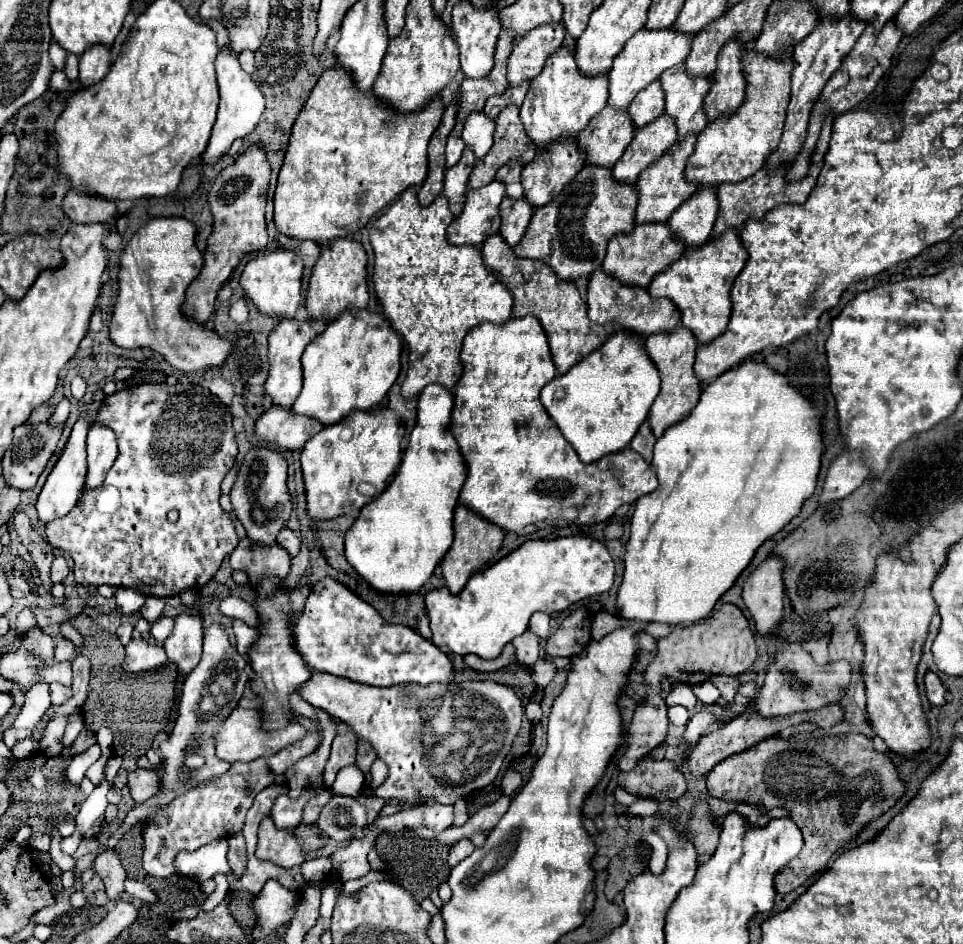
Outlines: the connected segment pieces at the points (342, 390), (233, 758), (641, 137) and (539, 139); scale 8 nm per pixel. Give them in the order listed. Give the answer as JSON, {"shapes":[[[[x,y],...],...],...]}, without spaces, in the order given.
{"shapes":[[[[368,309],[342,311],[304,351],[304,387],[292,405],[298,415],[318,419],[324,427],[342,421],[354,409],[368,411],[380,403],[400,373],[400,335],[388,319]]],[[[236,707],[228,719],[224,719],[224,723],[214,731],[214,741],[216,741],[216,757],[224,759],[228,763],[236,763],[236,761],[254,761],[258,757],[270,757],[274,753],[278,753],[282,747],[298,741],[304,737],[306,727],[300,721],[288,723],[282,729],[276,731],[262,731],[262,717],[258,709],[242,709]]],[[[662,113],[656,123],[648,123],[648,127],[634,133],[634,139],[626,147],[624,155],[612,167],[614,177],[622,183],[634,183],[638,175],[676,141],[676,123]]],[[[562,45],[548,57],[540,75],[530,81],[520,117],[528,137],[532,137],[532,141],[538,145],[538,151],[544,151],[546,145],[554,143],[562,135],[576,137],[608,103],[608,73],[600,73],[596,77],[582,75],[574,55],[574,47]]]]}

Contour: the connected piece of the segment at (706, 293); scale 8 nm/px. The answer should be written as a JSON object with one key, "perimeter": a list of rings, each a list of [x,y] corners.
{"perimeter":[[[726,231],[722,239],[708,239],[708,243],[700,247],[686,247],[684,255],[672,267],[656,273],[648,291],[654,299],[672,299],[682,313],[682,323],[696,335],[698,343],[708,343],[728,327],[732,311],[730,289],[736,275],[742,271],[746,257],[748,251],[742,245],[738,231]]]}

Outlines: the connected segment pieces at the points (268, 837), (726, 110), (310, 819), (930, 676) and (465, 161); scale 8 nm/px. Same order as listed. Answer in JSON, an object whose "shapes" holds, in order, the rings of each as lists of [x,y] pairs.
{"shapes":[[[[270,817],[260,823],[256,857],[264,861],[272,861],[284,869],[290,869],[306,861],[294,833],[286,829],[276,829]]],[[[730,41],[720,57],[718,67],[714,71],[714,85],[704,101],[704,111],[708,121],[716,119],[718,115],[732,115],[744,101],[746,93],[746,79],[742,73],[742,53],[748,45],[738,45],[738,41]]],[[[324,789],[318,797],[314,797],[306,807],[304,807],[304,823],[306,825],[312,825],[312,823],[316,823],[318,821],[318,817],[320,817],[320,811],[326,807],[326,803],[328,803],[328,799],[330,799],[332,795],[330,795],[330,791],[328,789]]],[[[928,671],[924,683],[926,683],[926,697],[928,697],[928,701],[932,705],[944,705],[944,693],[946,693],[946,689],[944,689],[942,681],[938,679],[938,675]]],[[[466,149],[462,153],[462,159],[454,167],[446,169],[442,193],[448,197],[450,211],[454,217],[458,217],[462,213],[466,191],[468,191],[468,177],[470,177],[474,165],[476,165],[476,155],[470,149]]]]}

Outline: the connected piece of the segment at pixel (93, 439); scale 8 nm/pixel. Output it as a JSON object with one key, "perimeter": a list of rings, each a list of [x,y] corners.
{"perimeter":[[[92,425],[86,443],[88,443],[88,475],[84,493],[102,485],[108,469],[112,467],[118,455],[116,435],[112,429],[104,425]]]}

